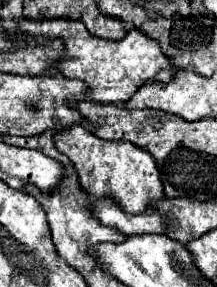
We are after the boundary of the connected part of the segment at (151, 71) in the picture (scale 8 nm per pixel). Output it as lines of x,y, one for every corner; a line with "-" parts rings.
22,19
20,31
30,33
34,37
62,37
66,41
66,55
60,61
58,69
64,77
82,79
90,87
90,99
100,103
126,103
144,83
148,81
172,81
176,77
176,69
164,57
156,39
144,35
140,29
130,29
128,35
120,41
102,39
90,35
86,25
76,19

